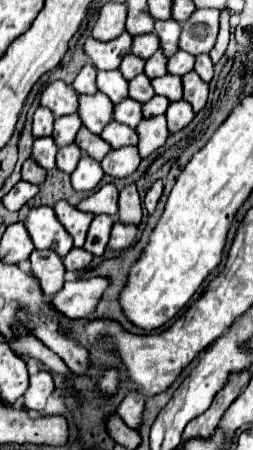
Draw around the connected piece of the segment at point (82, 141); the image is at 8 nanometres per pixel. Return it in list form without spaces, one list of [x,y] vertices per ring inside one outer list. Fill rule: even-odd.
[[[79,128],[77,138],[75,138],[75,144],[77,144],[85,154],[89,154],[91,158],[95,158],[95,160],[99,160],[99,162],[101,162],[101,160],[105,158],[105,154],[111,150],[101,136],[91,134],[87,128]]]

